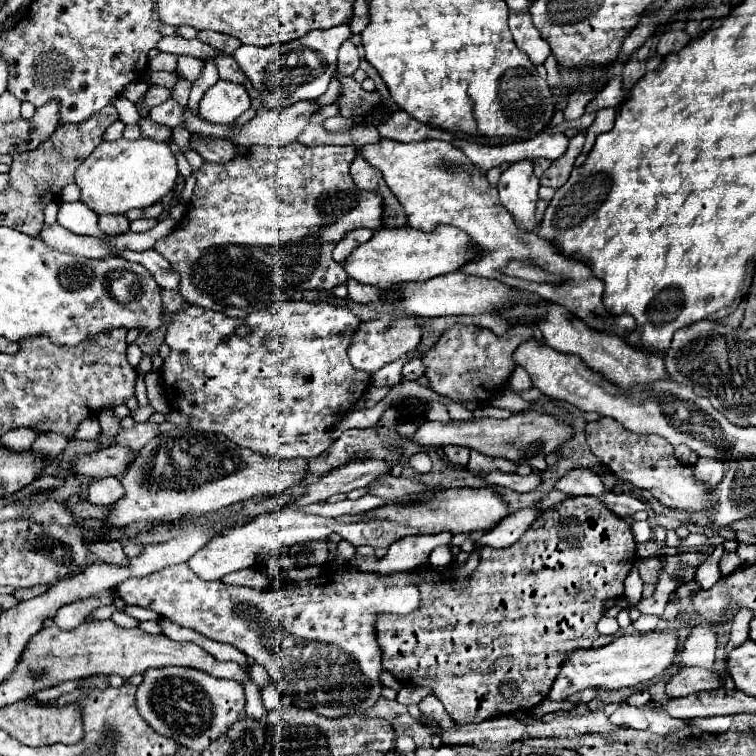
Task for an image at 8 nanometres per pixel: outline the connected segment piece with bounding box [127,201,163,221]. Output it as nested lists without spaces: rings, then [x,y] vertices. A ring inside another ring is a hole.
[[[153,203],[151,207],[145,207],[145,209],[133,209],[127,213],[127,219],[129,221],[135,221],[135,219],[157,219],[159,215],[163,213],[163,203]]]

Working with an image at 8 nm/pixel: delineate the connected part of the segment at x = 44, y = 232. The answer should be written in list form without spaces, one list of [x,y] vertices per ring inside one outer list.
[[[57,223],[55,225],[43,225],[43,229],[39,231],[37,237],[45,245],[49,245],[57,251],[63,251],[63,253],[71,253],[71,255],[81,255],[81,257],[89,257],[89,259],[105,257],[105,255],[117,255],[111,247],[107,247],[99,239],[75,235]]]

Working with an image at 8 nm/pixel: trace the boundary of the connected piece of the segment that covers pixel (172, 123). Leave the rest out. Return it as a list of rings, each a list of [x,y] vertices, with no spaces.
[[[167,99],[165,103],[157,105],[151,109],[149,119],[161,125],[167,125],[171,129],[175,127],[185,127],[185,119],[183,119],[183,107],[175,101],[175,99]]]

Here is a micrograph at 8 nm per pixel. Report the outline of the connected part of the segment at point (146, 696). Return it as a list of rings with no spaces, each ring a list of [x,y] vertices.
[[[161,667],[145,671],[145,679],[137,689],[137,707],[141,717],[159,735],[189,749],[203,751],[213,739],[225,735],[241,715],[245,715],[245,691],[241,683],[211,677],[205,675],[205,671],[189,667]]]

